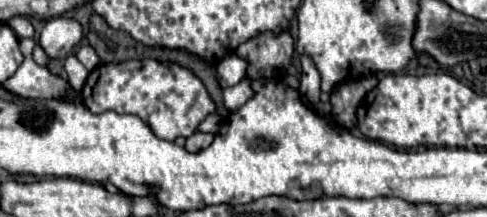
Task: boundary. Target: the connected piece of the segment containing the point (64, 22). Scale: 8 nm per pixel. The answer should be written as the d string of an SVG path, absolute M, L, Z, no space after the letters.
M51 18L45 28L41 30L39 44L45 50L49 60L67 58L73 48L81 42L83 30L81 24L73 18Z

